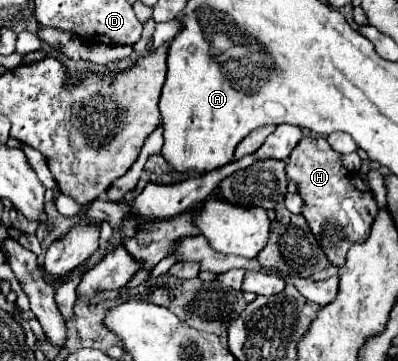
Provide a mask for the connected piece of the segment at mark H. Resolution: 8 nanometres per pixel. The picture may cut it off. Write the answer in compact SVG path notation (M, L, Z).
M303 136L299 144L293 148L285 168L287 178L295 182L297 192L305 202L303 216L307 224L311 226L329 262L337 268L345 264L347 252L355 242L363 242L365 238L369 238L373 218L379 210L373 194L353 188L353 174L341 164L341 158L343 154L333 152L333 148L329 148L327 138Z

